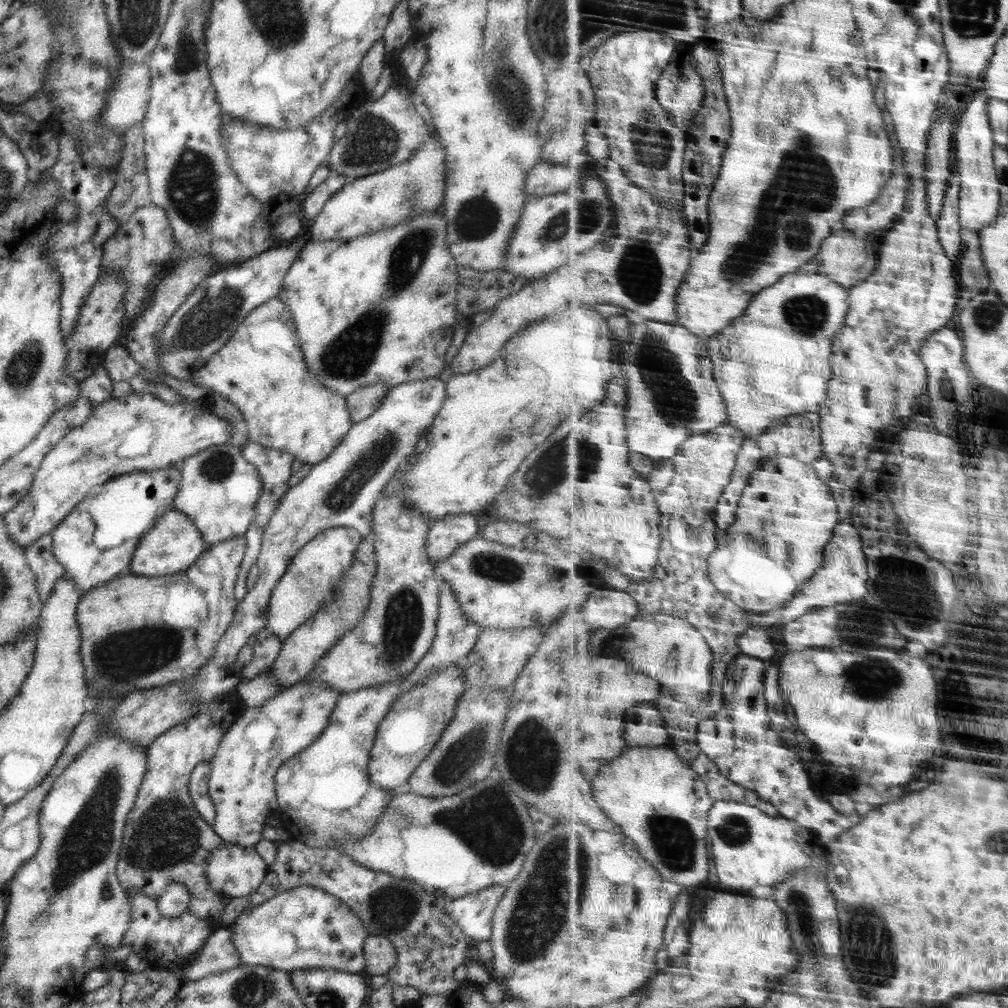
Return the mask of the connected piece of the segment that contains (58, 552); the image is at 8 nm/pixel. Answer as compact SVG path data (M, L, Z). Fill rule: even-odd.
M76 505L74 510L66 516L66 519L62 520L50 534L52 537L52 554L76 583L80 596L89 593L99 584L109 582L110 579L127 573L129 562L139 541L139 538L128 538L114 548L100 550L92 544L92 532L94 532L94 524L92 524L90 514L86 510L82 510L82 506Z

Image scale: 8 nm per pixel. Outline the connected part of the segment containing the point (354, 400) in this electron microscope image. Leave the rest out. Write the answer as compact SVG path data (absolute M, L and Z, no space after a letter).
M370 384L344 396L352 422L358 423L368 418L379 407L389 390L390 386L386 384Z

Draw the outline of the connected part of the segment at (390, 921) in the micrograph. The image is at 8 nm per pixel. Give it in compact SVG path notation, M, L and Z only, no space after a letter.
M288 840L277 844L276 861L270 864L261 885L250 894L251 902L246 909L253 909L266 899L298 887L316 887L329 892L347 904L361 919L362 926L370 935L378 935L393 941L397 954L396 964L386 974L388 983L394 986L417 988L421 997L444 996L449 1001L457 998L459 981L454 979L454 970L462 963L468 963L468 942L458 923L445 913L442 898L428 894L424 888L410 880L400 880L391 874L366 868L333 848L310 848L302 841Z

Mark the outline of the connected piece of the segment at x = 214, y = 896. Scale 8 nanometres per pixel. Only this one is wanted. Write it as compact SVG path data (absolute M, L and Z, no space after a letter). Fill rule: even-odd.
M236 693L216 696L196 716L176 724L174 728L164 732L152 742L152 745L147 747L146 776L144 776L134 806L127 814L124 836L122 837L122 848L117 863L116 876L125 892L139 890L139 892L143 892L150 898L157 899L166 890L168 884L176 880L191 892L187 911L210 924L218 924L218 926L222 925L220 916L227 905L228 899L222 897L218 891L215 891L210 886L205 873L205 866L210 853L216 851L218 846L221 845L221 838L194 808L189 795L188 784L190 784L189 777L194 767L200 762L210 762L214 758L224 734L234 724L234 720L240 716L244 708L246 707L243 705L243 701L238 698Z

